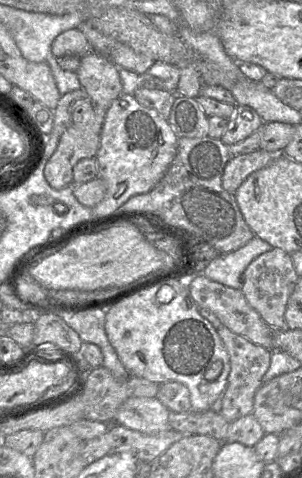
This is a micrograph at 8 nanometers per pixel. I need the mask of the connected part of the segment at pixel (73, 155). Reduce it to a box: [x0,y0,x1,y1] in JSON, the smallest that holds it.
[44,104,107,190]

